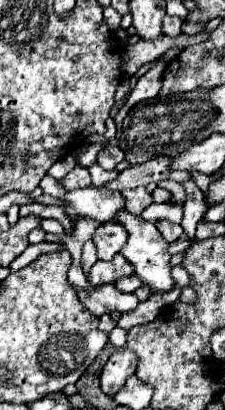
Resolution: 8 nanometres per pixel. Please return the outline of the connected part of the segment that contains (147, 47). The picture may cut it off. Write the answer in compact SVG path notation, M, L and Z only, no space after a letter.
M207 32L195 34L195 36L187 36L181 34L177 38L169 38L165 34L159 36L159 40L139 40L137 44L131 44L125 48L125 56L123 56L123 72L127 76L133 76L143 64L151 62L153 58L163 56L167 50L171 48L187 48L187 46L195 46L199 42L203 42L205 38L209 38Z

